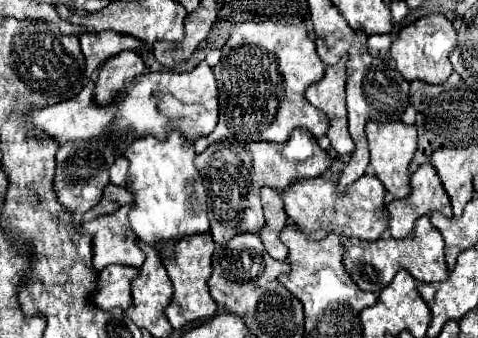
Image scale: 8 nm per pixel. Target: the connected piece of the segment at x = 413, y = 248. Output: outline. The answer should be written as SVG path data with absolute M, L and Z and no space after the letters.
M429 215L419 217L415 229L405 239L389 237L377 241L361 241L351 237L351 239L343 239L343 247L345 247L343 261L349 269L349 275L363 291L381 293L381 289L385 289L401 269L407 269L421 283L437 283L449 277L449 269L445 261L445 241L441 233L433 229Z

